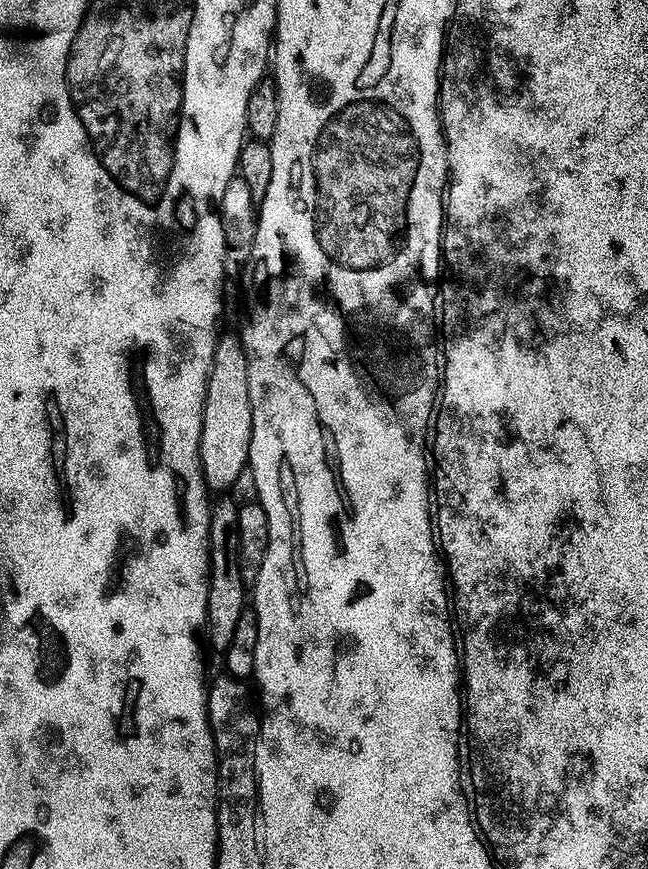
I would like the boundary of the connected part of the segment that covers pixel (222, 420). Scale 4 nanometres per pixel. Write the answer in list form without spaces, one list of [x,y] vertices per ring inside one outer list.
[[[221,335],[216,341],[214,362],[208,375],[200,439],[202,474],[213,493],[227,493],[238,474],[247,468],[251,433],[250,374],[244,346],[239,335]]]

